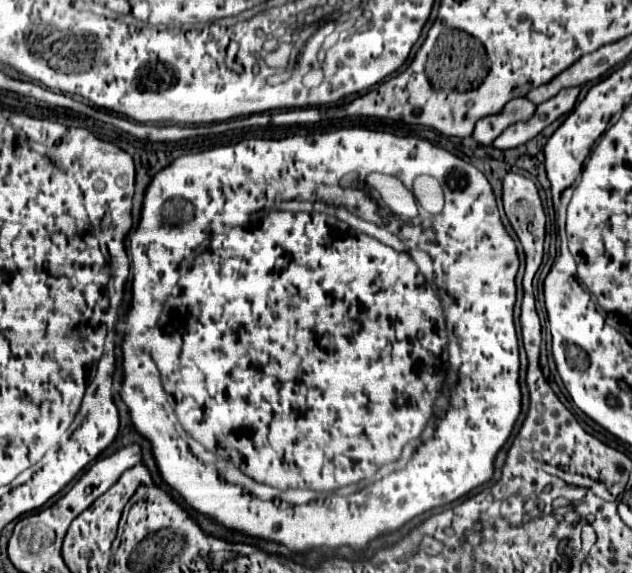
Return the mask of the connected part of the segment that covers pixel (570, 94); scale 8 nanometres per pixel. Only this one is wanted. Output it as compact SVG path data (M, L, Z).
M566 88L566 90L558 92L558 96L550 98L550 100L544 102L544 104L554 104L554 106L556 106L556 104L570 104L570 110L572 110L572 106L576 104L578 94L580 94L580 88Z

